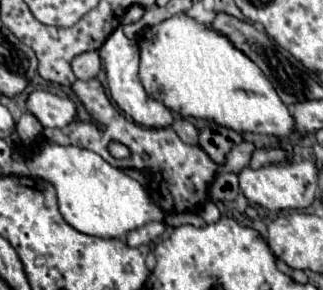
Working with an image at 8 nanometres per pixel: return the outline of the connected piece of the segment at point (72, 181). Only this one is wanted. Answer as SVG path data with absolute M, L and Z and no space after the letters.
M43 141L27 159L27 167L33 177L45 179L55 187L63 219L79 233L101 239L121 239L149 221L165 219L165 211L151 199L149 191L139 181L89 149Z

